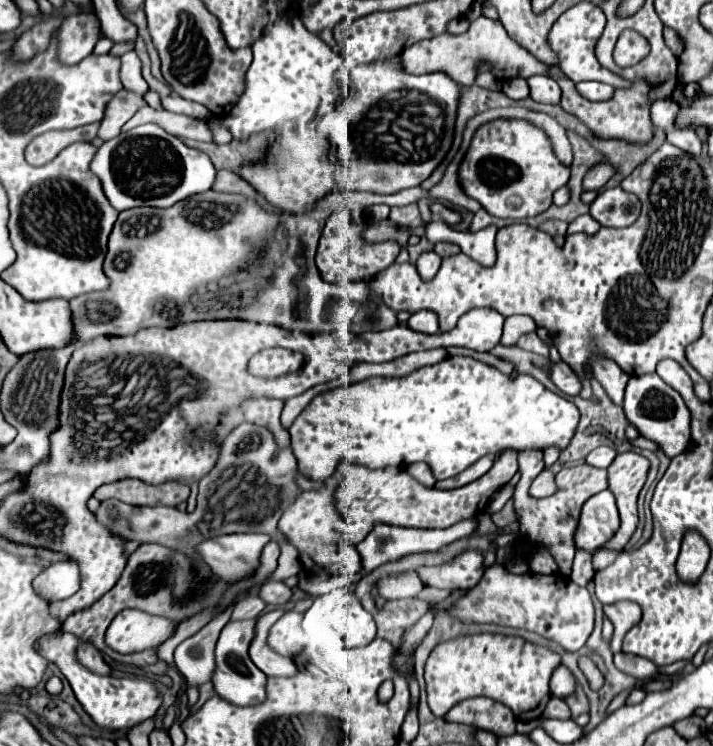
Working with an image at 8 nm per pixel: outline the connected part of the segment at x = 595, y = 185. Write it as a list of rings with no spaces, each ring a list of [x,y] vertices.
[[[601,162],[587,172],[583,180],[583,190],[601,190],[611,176],[613,176],[613,168],[607,162]]]

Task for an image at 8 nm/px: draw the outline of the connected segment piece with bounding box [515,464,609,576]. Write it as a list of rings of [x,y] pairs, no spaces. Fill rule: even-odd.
[[[581,464],[581,466],[575,466],[575,468],[563,468],[557,474],[555,480],[557,480],[559,490],[553,496],[549,496],[549,498],[533,498],[533,496],[529,496],[529,508],[515,508],[515,510],[517,510],[517,516],[519,516],[521,532],[527,538],[531,538],[535,544],[539,542],[539,546],[547,548],[551,552],[551,556],[555,558],[555,562],[559,564],[561,574],[569,576],[571,574],[573,554],[575,554],[573,536],[577,532],[581,506],[593,494],[597,494],[601,490],[607,490],[609,480],[607,480],[607,470],[595,468],[595,466],[589,466],[589,464]]]

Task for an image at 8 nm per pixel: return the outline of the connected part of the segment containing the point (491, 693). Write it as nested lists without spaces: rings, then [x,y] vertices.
[[[475,634],[439,644],[425,666],[427,702],[433,714],[445,714],[461,700],[485,696],[511,708],[517,720],[529,722],[543,716],[551,698],[549,680],[561,664],[559,654],[517,636]]]

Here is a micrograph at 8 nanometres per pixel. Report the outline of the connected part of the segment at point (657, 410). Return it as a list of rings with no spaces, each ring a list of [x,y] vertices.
[[[657,374],[629,378],[623,410],[627,420],[637,426],[641,436],[655,440],[669,458],[681,454],[691,440],[691,410],[685,406],[685,400],[677,394],[677,390],[667,386],[667,382],[663,382]]]

